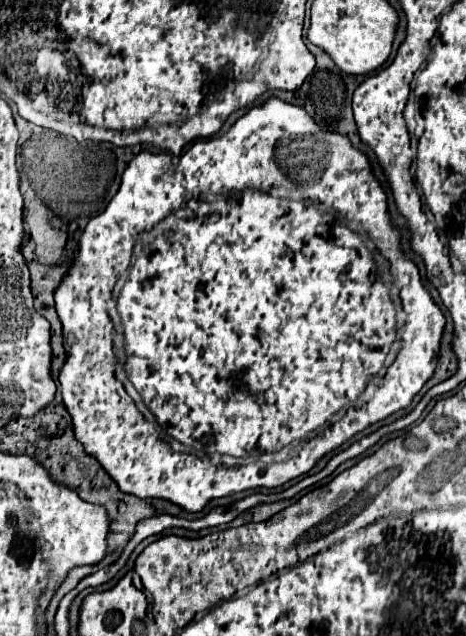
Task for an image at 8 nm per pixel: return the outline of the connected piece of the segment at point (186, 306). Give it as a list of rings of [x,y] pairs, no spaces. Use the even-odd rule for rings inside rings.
[[[269,99],[269,101],[267,101],[267,103],[263,103],[263,105],[259,105],[259,107],[253,107],[253,109],[249,109],[249,111],[247,111],[247,113],[245,113],[245,115],[243,115],[243,117],[239,117],[239,119],[237,119],[237,121],[235,121],[235,125],[233,125],[233,127],[231,127],[231,129],[229,129],[229,131],[227,131],[227,133],[223,133],[223,135],[221,135],[221,137],[215,137],[215,139],[209,139],[209,141],[199,141],[199,143],[195,143],[195,145],[193,145],[193,147],[189,147],[189,149],[187,149],[187,151],[185,151],[185,153],[183,153],[183,155],[181,155],[181,157],[173,157],[173,155],[169,155],[169,153],[157,153],[157,155],[155,155],[155,153],[147,153],[147,151],[141,151],[141,153],[139,153],[139,155],[137,155],[137,157],[135,157],[135,159],[133,159],[133,161],[131,161],[131,163],[129,163],[129,167],[127,167],[127,169],[125,169],[125,173],[123,173],[123,179],[121,179],[121,187],[119,187],[119,191],[117,191],[117,195],[115,195],[115,197],[113,197],[113,199],[111,199],[111,203],[109,203],[109,205],[107,205],[107,209],[105,209],[105,211],[103,211],[103,213],[101,213],[101,215],[97,215],[97,217],[93,217],[93,221],[89,221],[89,225],[87,225],[87,227],[85,227],[85,233],[83,233],[83,237],[81,237],[81,241],[79,241],[79,253],[77,253],[77,255],[75,255],[75,263],[73,263],[73,267],[71,267],[71,271],[69,271],[69,273],[67,273],[67,277],[65,277],[65,279],[63,279],[63,283],[61,283],[61,285],[59,285],[59,287],[57,287],[57,291],[55,291],[55,307],[57,307],[57,313],[59,313],[59,319],[61,319],[61,323],[63,323],[63,339],[65,339],[65,351],[67,351],[67,361],[65,361],[65,365],[63,365],[63,369],[61,369],[61,373],[59,373],[59,383],[61,383],[61,393],[63,393],[63,401],[65,401],[65,407],[67,407],[67,411],[69,411],[69,413],[71,413],[71,415],[73,415],[73,429],[75,429],[75,437],[77,437],[77,439],[79,439],[79,441],[81,441],[81,443],[83,443],[83,445],[85,445],[85,451],[87,451],[87,453],[89,453],[89,455],[93,455],[93,457],[97,457],[97,461],[99,461],[99,463],[101,463],[101,465],[103,465],[103,469],[105,469],[105,471],[107,471],[107,473],[109,473],[109,475],[111,475],[111,477],[113,477],[113,479],[115,479],[115,481],[117,481],[117,485],[119,485],[119,489],[121,489],[121,491],[125,491],[125,493],[135,493],[135,495],[137,495],[137,497],[159,497],[159,499],[169,499],[169,501],[173,501],[173,503],[177,503],[177,505],[181,505],[181,507],[183,507],[183,509],[185,509],[185,511],[191,511],[191,513],[197,513],[197,511],[201,511],[201,509],[203,509],[203,507],[205,507],[205,505],[207,505],[207,501],[209,501],[209,499],[213,499],[213,497],[225,497],[225,495],[231,495],[231,493],[237,493],[237,491],[243,491],[243,489],[255,489],[255,487],[279,487],[279,485],[283,485],[283,483],[287,483],[287,481],[289,481],[289,479],[293,479],[293,477],[299,477],[299,475],[303,475],[303,473],[307,473],[307,471],[309,471],[309,469],[311,469],[311,467],[313,467],[313,465],[315,465],[315,463],[317,463],[317,461],[319,461],[319,459],[321,459],[321,457],[323,457],[323,455],[325,455],[325,453],[329,453],[329,451],[331,451],[331,449],[335,449],[335,447],[339,447],[339,445],[341,445],[341,443],[345,443],[345,441],[347,441],[347,439],[351,439],[351,437],[353,437],[353,435],[355,435],[355,433],[359,433],[359,431],[363,431],[363,429],[365,429],[365,427],[367,427],[367,425],[371,425],[371,423],[377,423],[377,421],[381,421],[381,419],[387,419],[387,417],[389,417],[389,415],[391,415],[391,413],[395,413],[395,411],[399,411],[399,409],[403,409],[403,407],[407,407],[407,405],[409,405],[409,403],[411,403],[411,399],[413,399],[413,397],[415,397],[415,393],[419,393],[419,389],[421,389],[421,387],[423,387],[423,385],[425,385],[425,381],[427,381],[427,379],[429,379],[429,377],[431,377],[431,375],[433,375],[433,371],[435,371],[435,365],[437,365],[437,359],[439,359],[439,341],[441,341],[441,333],[443,333],[443,327],[445,327],[445,317],[443,317],[443,313],[441,313],[441,309],[439,309],[439,307],[437,307],[437,305],[435,305],[435,303],[433,303],[433,299],[431,299],[431,295],[429,295],[429,291],[427,291],[427,287],[425,287],[425,285],[421,285],[421,275],[419,275],[419,269],[417,269],[417,265],[415,265],[415,263],[413,263],[413,261],[411,261],[411,259],[407,259],[407,257],[403,257],[403,253],[401,253],[401,249],[399,249],[399,231],[397,231],[397,229],[393,229],[393,225],[391,225],[391,221],[389,221],[389,215],[387,215],[387,197],[385,197],[385,193],[383,193],[383,189],[381,189],[381,185],[379,185],[379,181],[377,181],[377,179],[375,179],[375,177],[373,177],[373,173],[371,173],[371,167],[369,167],[369,161],[367,161],[367,157],[365,157],[365,155],[363,155],[363,153],[361,153],[361,151],[357,151],[357,149],[355,149],[355,147],[353,147],[353,145],[351,145],[351,143],[349,143],[349,139],[347,139],[347,137],[343,137],[343,135],[337,135],[337,133],[329,133],[329,131],[323,131],[323,129],[319,129],[319,127],[317,127],[317,125],[315,125],[315,123],[313,123],[313,119],[311,119],[311,117],[309,117],[309,115],[307,115],[307,113],[305,113],[305,111],[303,111],[303,107],[297,107],[297,105],[291,105],[291,103],[285,103],[285,101],[281,101],[281,99]],[[303,197],[309,197],[309,199],[311,199],[311,203],[312,203],[312,204],[315,204],[315,205],[316,205],[316,206],[317,206],[317,207],[318,207],[318,209],[317,209],[317,207],[311,207],[311,205],[309,205],[309,203],[307,203],[307,201],[303,201]],[[350,221],[359,221],[359,223],[361,223],[361,227],[363,227],[363,231],[365,231],[365,233],[367,233],[367,237],[369,237],[369,239],[371,239],[371,241],[373,241],[373,243],[375,243],[375,247],[377,247],[377,245],[379,245],[379,249],[377,249],[377,253],[379,253],[379,255],[381,255],[381,251],[383,251],[383,253],[385,253],[385,255],[381,255],[381,257],[385,257],[385,261],[387,261],[387,265],[385,265],[385,267],[387,267],[387,271],[389,271],[389,275],[391,275],[391,279],[393,279],[393,287],[395,287],[395,289],[397,289],[397,293],[399,293],[399,299],[401,299],[401,305],[403,305],[403,309],[405,309],[405,313],[407,313],[407,321],[405,321],[405,323],[403,323],[403,325],[401,325],[401,327],[399,327],[399,331],[397,331],[397,333],[399,333],[399,339],[401,339],[401,345],[403,345],[403,347],[401,347],[401,349],[399,349],[399,353],[397,353],[397,359],[395,359],[395,361],[393,361],[393,363],[391,363],[391,365],[389,365],[389,369],[387,369],[387,373],[385,373],[385,375],[383,375],[383,377],[381,377],[381,379],[379,379],[379,385],[377,385],[377,387],[375,387],[375,393],[373,393],[373,397],[371,397],[371,399],[369,399],[369,401],[367,401],[367,403],[363,403],[363,405],[361,405],[361,407],[351,407],[351,409],[349,409],[349,411],[347,411],[347,413],[345,413],[345,415],[343,415],[343,417],[341,417],[341,419],[339,419],[339,421],[337,421],[337,423],[333,423],[333,425],[331,425],[331,427],[327,427],[327,429],[323,429],[323,431],[321,431],[321,433],[319,433],[319,435],[317,435],[317,437],[313,437],[313,439],[309,439],[309,441],[301,441],[301,443],[299,443],[299,442],[297,442],[297,443],[293,443],[293,444],[290,444],[290,445],[289,445],[289,443],[291,443],[291,441],[295,441],[295,439],[303,439],[303,437],[307,437],[307,435],[309,435],[309,433],[311,433],[311,431],[315,431],[315,429],[319,429],[319,427],[321,427],[321,425],[323,425],[323,423],[325,423],[325,421],[329,421],[329,417],[331,417],[331,415],[333,415],[333,413],[337,413],[337,411],[339,411],[339,409],[341,409],[341,407],[343,407],[343,405],[345,405],[345,403],[347,403],[347,401],[351,401],[351,399],[357,399],[357,397],[359,397],[359,395],[361,395],[361,393],[363,393],[363,389],[365,389],[365,387],[367,387],[367,383],[369,383],[369,381],[371,381],[371,377],[373,377],[373,375],[375,375],[375,373],[377,373],[377,371],[379,371],[379,369],[381,369],[381,365],[383,365],[383,361],[385,361],[385,353],[387,353],[387,351],[389,351],[389,347],[391,347],[391,343],[393,343],[393,341],[395,341],[395,339],[397,339],[397,335],[395,335],[395,329],[397,329],[397,325],[395,325],[395,309],[393,309],[393,305],[391,305],[391,299],[389,299],[389,287],[387,287],[387,285],[385,285],[385,283],[383,283],[383,281],[381,281],[381,277],[377,277],[377,271],[375,271],[375,259],[373,259],[373,257],[371,257],[371,255],[369,255],[369,251],[367,251],[367,249],[365,249],[365,245],[363,245],[363,243],[361,243],[361,237],[359,237],[359,233],[355,233],[355,231],[353,231],[353,229],[349,229],[349,227],[345,227],[345,225],[343,225],[343,223],[345,223],[345,224],[346,224],[346,223],[349,223],[349,222],[350,222]],[[159,223],[161,223],[161,231],[159,231],[159,233],[157,233],[157,239],[155,239],[155,243],[153,243],[153,245],[151,245],[151,247],[149,247],[149,251],[147,251],[147,253],[145,253],[145,255],[141,255],[141,257],[139,257],[139,259],[137,259],[137,261],[135,261],[135,265],[133,265],[133,269],[131,269],[131,275],[129,275],[129,281],[127,281],[127,283],[125,283],[125,287],[123,287],[123,289],[121,289],[121,295],[119,295],[119,297],[117,297],[117,305],[119,305],[119,313],[121,313],[121,319],[123,319],[123,323],[125,323],[125,347],[127,347],[127,351],[125,351],[125,347],[123,347],[123,345],[117,345],[117,347],[115,347],[115,323],[117,323],[117,319],[113,319],[113,317],[111,317],[111,315],[109,315],[109,303],[111,303],[111,301],[113,301],[113,287],[115,287],[115,281],[117,281],[117,279],[119,279],[119,277],[121,277],[121,275],[123,275],[123,273],[125,273],[125,269],[127,269],[127,267],[129,267],[129,263],[131,263],[131,257],[133,257],[133,247],[135,247],[135,245],[137,245],[137,237],[139,237],[139,235],[141,235],[141,233],[145,233],[145,231],[151,231],[151,229],[153,229],[153,225],[159,225]],[[125,359],[127,359],[127,363],[125,363],[125,369],[127,369],[127,377],[129,377],[129,379],[131,379],[131,381],[133,381],[133,385],[135,385],[135,387],[137,387],[137,389],[139,389],[139,393],[141,393],[141,395],[143,395],[143,401],[145,401],[145,403],[147,403],[147,407],[149,407],[149,411],[151,411],[151,413],[153,413],[153,415],[155,415],[155,419],[157,419],[157,423],[159,423],[159,425],[161,425],[161,427],[167,427],[167,435],[169,435],[169,437],[175,437],[175,439],[177,439],[177,441],[181,441],[181,443],[185,443],[185,445],[191,445],[191,447],[195,447],[195,449],[201,449],[201,447],[205,447],[205,451],[207,451],[207,453],[209,453],[209,455],[211,455],[211,453],[215,453],[215,451],[217,451],[217,453],[221,453],[221,455],[224,455],[224,461],[211,461],[211,459],[209,459],[209,455],[197,455],[197,453],[179,453],[179,451],[173,451],[173,449],[171,449],[171,447],[169,447],[169,445],[167,445],[167,443],[165,443],[165,441],[163,441],[163,439],[161,439],[161,429],[157,429],[157,425],[153,425],[153,421],[151,421],[151,419],[143,419],[143,415],[141,415],[141,411],[137,411],[137,407],[135,407],[135,401],[133,401],[133,399],[131,399],[131,397],[129,397],[129,395],[127,395],[127,391],[125,391],[125,387],[123,387],[123,383],[121,383],[121,381],[119,381],[119,379],[117,379],[117,375],[115,375],[115,367],[117,367],[117,363],[119,363],[119,361],[125,361]],[[255,449],[263,449],[263,451],[273,451],[273,453],[275,453],[275,451],[279,451],[279,452],[277,452],[277,453],[275,453],[275,454],[266,454],[266,460],[267,460],[267,459],[268,459],[268,461],[270,461],[270,463],[263,463],[263,461],[254,461],[254,458],[253,458],[253,456],[250,456],[250,455],[249,455],[249,456],[247,456],[247,457],[244,457],[244,458],[235,458],[235,457],[243,457],[243,455],[247,455],[247,453],[251,453],[251,451],[255,451]]]

